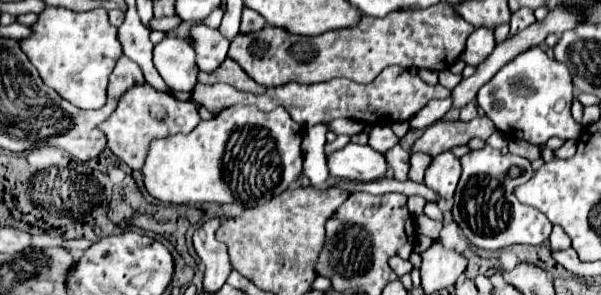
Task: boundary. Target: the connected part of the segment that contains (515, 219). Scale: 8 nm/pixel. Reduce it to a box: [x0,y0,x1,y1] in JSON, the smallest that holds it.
[452,145,552,251]

